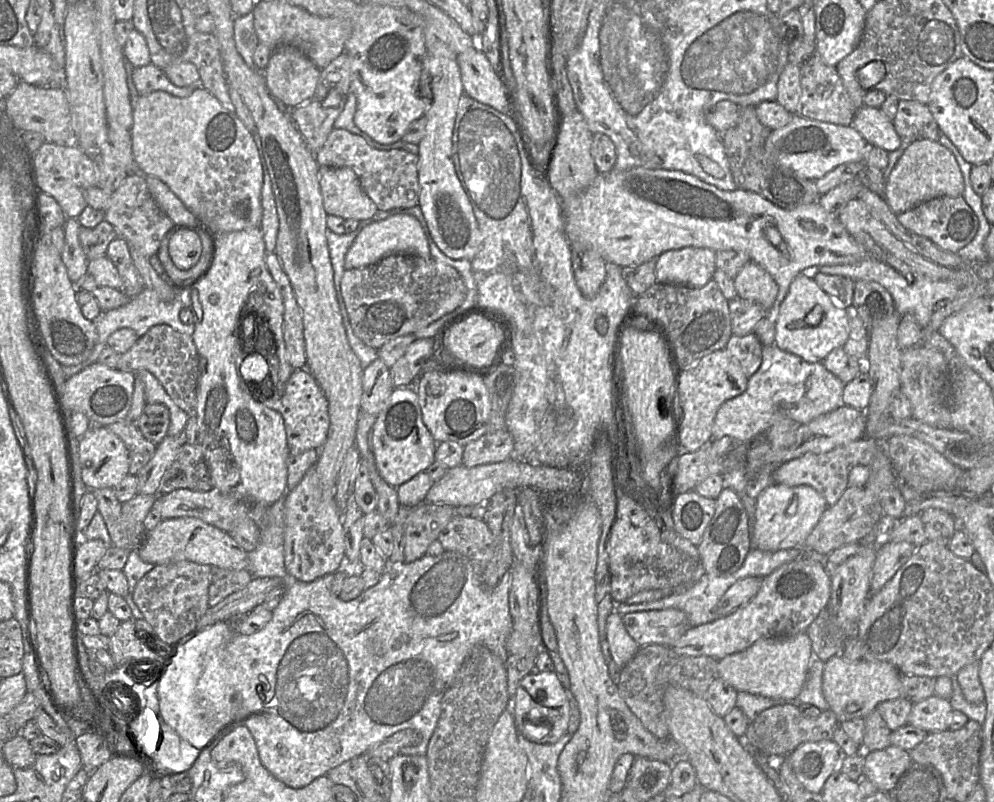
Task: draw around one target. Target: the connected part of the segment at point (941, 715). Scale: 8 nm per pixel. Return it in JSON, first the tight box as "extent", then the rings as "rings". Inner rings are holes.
{"extent":[908,695,953,733],"rings":[[[932,695],[913,703],[908,717],[908,725],[920,728],[927,733],[949,729],[953,708],[948,699]]]}

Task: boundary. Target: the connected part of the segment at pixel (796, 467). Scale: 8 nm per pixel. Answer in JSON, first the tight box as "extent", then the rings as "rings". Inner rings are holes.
{"extent":[772,437,877,506],"rings":[[[863,437],[853,442],[836,447],[824,453],[806,453],[803,456],[781,464],[772,471],[774,483],[795,487],[808,485],[819,492],[833,506],[848,488],[848,476],[852,467],[863,465],[869,467],[877,450],[877,442]]]}

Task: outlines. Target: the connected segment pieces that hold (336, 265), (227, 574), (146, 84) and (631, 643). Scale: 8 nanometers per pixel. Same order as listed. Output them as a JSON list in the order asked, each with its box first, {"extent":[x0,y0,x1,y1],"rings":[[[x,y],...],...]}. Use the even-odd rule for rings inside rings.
[{"extent":[326,219,371,296],"rings":[[[371,219],[360,221],[359,228],[355,232],[342,235],[336,234],[328,228],[326,229],[326,238],[334,273],[333,278],[336,296],[342,296],[340,283],[344,272],[346,271],[344,266],[346,253],[351,247],[358,233],[371,222]]]},{"extent":[208,566,252,606],"rings":[[[211,566],[208,606],[216,606],[230,594],[245,587],[252,579],[247,569],[232,570]]]},{"extent":[132,63,201,97],"rings":[[[152,63],[134,68],[132,80],[139,95],[146,95],[154,91],[163,91],[175,97],[188,97],[196,88],[201,87],[200,82],[188,87],[178,87],[170,82],[164,72]]]},{"extent":[606,610,640,669],"rings":[[[615,610],[607,618],[606,635],[611,657],[622,669],[635,656],[640,646],[629,635],[622,616]]]}]

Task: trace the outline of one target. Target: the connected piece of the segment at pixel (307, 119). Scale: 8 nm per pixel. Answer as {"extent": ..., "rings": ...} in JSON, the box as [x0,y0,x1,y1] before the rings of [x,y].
{"extent":[291,91,347,154],"rings":[[[330,91],[324,99],[310,99],[291,110],[291,118],[308,148],[316,154],[334,129],[333,124],[347,101],[347,94]]]}

